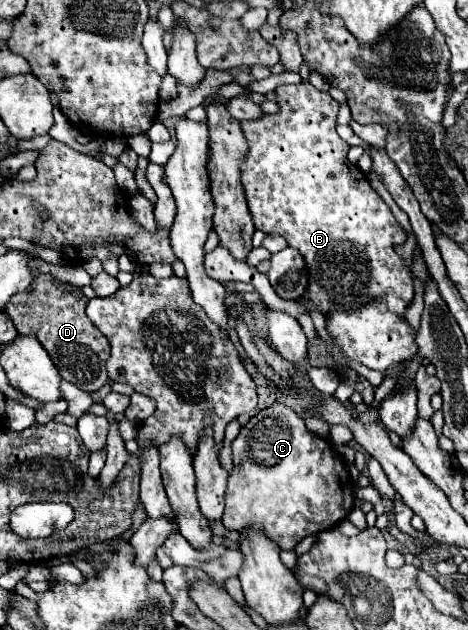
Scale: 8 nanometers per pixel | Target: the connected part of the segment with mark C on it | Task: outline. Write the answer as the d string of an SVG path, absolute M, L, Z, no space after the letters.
M272 405L254 415L232 441L234 469L228 475L226 511L222 523L228 531L242 533L244 529L258 527L280 549L294 549L304 537L326 531L338 525L354 507L354 481L346 471L342 457L322 437L310 433L304 421L286 405Z

